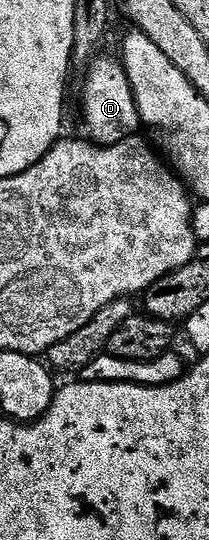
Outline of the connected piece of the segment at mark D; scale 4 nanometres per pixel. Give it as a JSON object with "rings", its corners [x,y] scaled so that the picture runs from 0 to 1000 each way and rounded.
{"rings":[[[555,102],[498,104],[426,120],[402,135],[407,157],[388,163],[388,200],[407,206],[407,230],[431,244],[421,250],[488,270],[565,267],[603,252],[656,252],[679,235],[675,213],[646,174],[627,167],[627,152],[598,135],[598,120]]]}

